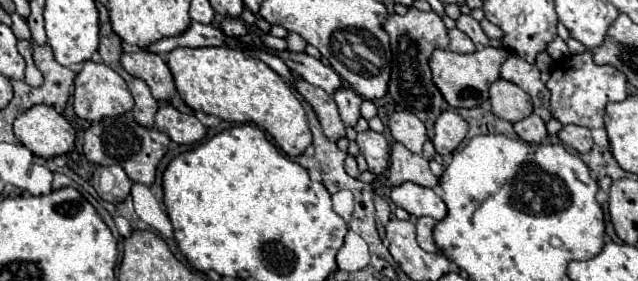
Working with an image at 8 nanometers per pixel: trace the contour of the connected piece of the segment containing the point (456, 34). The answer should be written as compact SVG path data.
M450 29L448 35L450 35L450 47L448 47L450 51L454 51L454 53L472 53L476 49L472 39L466 33L462 33L460 29Z

